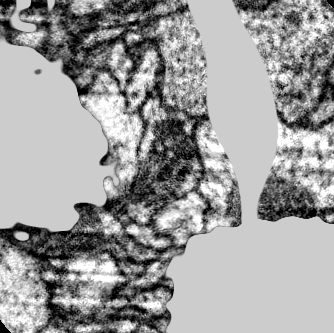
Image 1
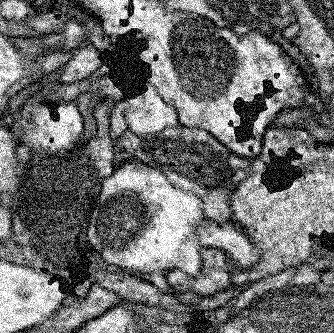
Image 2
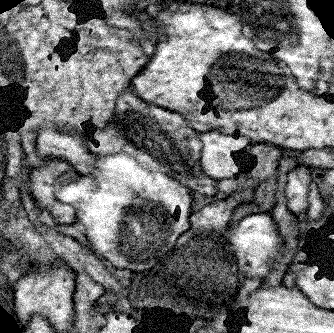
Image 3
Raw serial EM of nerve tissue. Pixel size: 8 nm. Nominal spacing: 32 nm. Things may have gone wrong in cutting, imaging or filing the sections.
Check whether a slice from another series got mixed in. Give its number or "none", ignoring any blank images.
none

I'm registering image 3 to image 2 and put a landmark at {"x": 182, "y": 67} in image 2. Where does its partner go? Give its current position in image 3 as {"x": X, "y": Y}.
{"x": 244, "y": 102}

